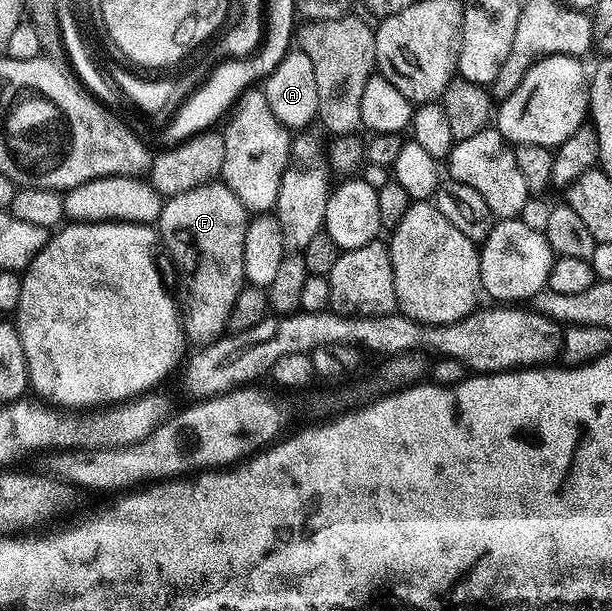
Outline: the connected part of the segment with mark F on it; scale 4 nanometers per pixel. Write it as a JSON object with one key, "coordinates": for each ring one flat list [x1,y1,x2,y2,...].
{"coordinates":[[219,180,209,181,207,185,199,185,194,187,190,191,186,191,182,195,177,197,169,197,165,200,162,211,160,212,160,220,158,222,158,237,164,245,168,248,168,253,172,256,172,261,176,264,176,273,180,276,180,297,178,293,178,309,182,314,182,324,184,326,184,336,189,342,192,341,196,344,196,347,203,347,219,342,219,337,225,336,228,329,228,320,230,319,230,311,234,307,234,299,238,299,238,295,246,284,246,278,244,276,244,248,246,247,246,231,248,230,248,223,250,220,250,214,245,209,244,204,238,199,238,195,234,195,234,191,230,191,230,187,226,187]]}

